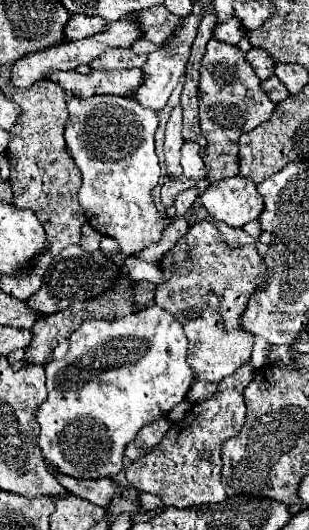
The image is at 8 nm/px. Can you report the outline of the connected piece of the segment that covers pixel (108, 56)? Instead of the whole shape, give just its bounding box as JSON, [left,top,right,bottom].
[90,48,146,70]

